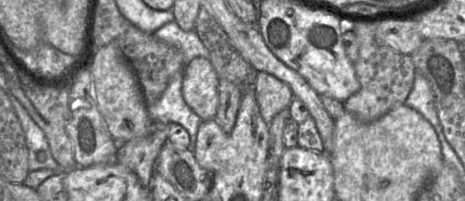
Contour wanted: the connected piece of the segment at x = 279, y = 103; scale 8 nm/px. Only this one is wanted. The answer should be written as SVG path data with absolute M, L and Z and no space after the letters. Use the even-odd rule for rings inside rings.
M258 72L255 81L255 97L262 118L269 125L279 112L288 108L293 93L286 83L275 76Z

